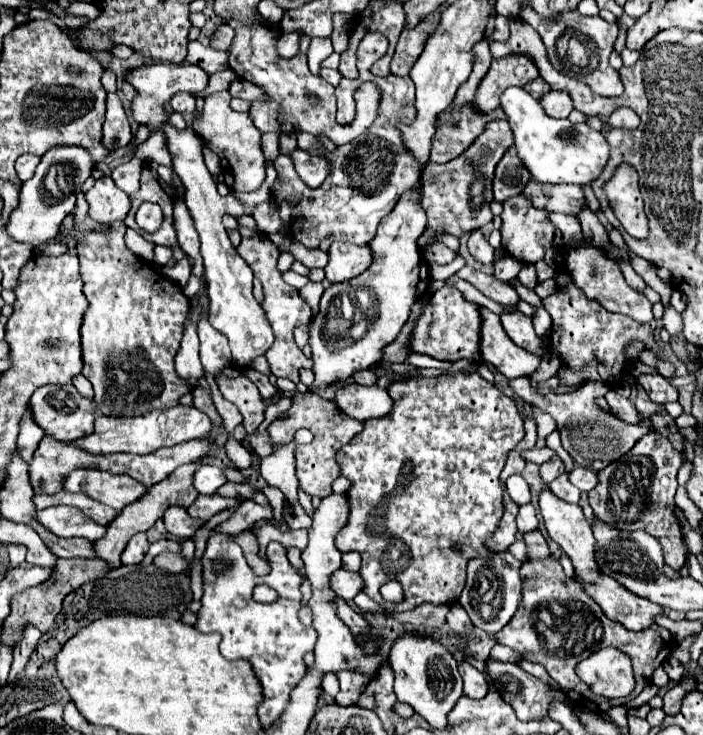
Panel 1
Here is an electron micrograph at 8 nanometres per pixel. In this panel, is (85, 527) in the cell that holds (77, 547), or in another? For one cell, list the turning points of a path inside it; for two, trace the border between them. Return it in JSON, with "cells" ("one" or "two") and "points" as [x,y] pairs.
{"cells":"two","points":[[31,521],[37,522],[47,531],[50,531],[50,534],[57,535],[58,538],[70,539],[80,537],[94,542]]}

